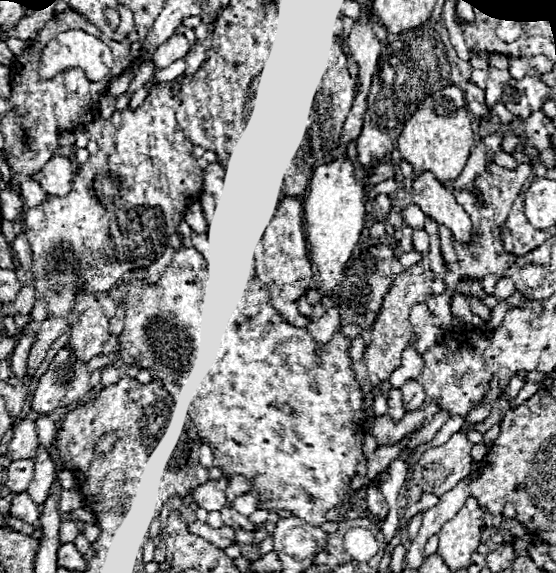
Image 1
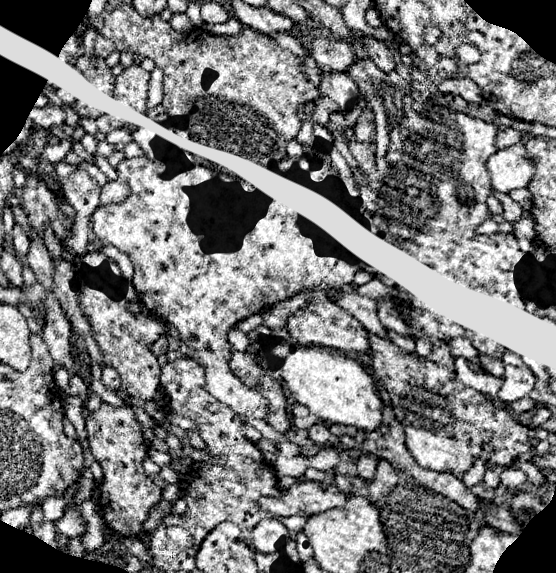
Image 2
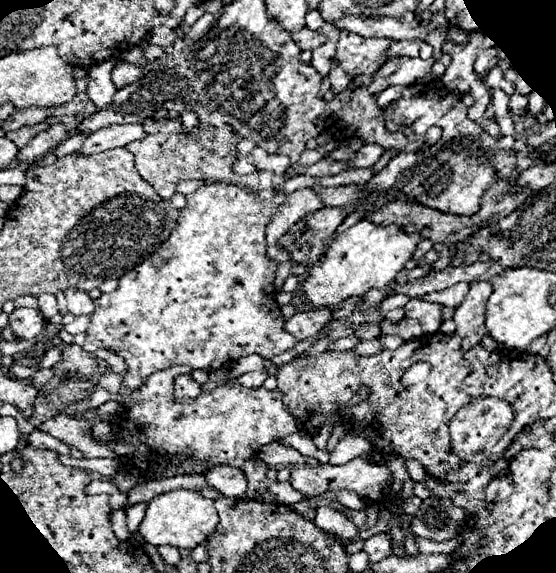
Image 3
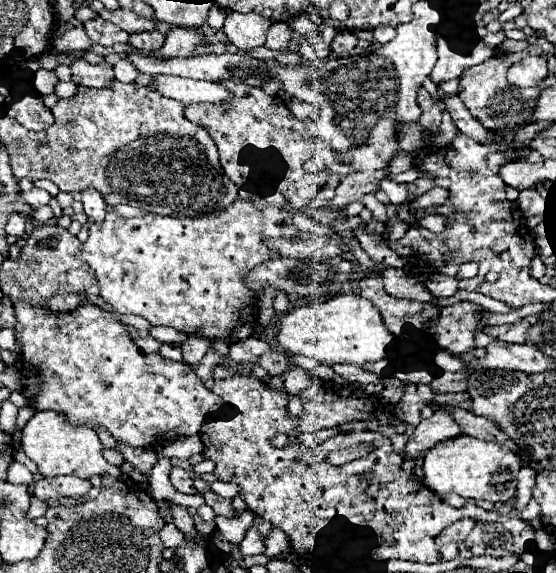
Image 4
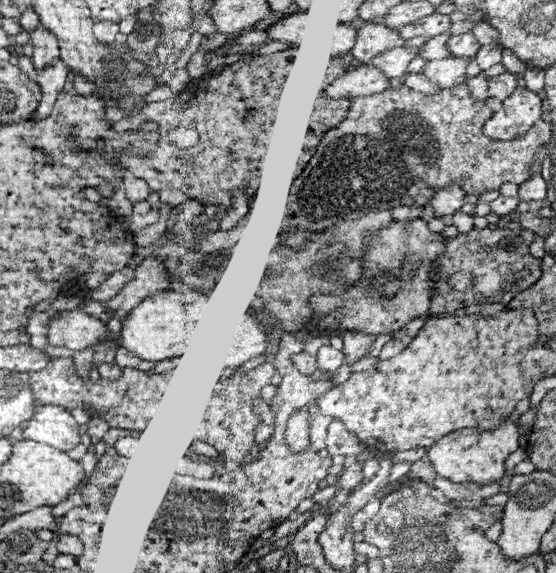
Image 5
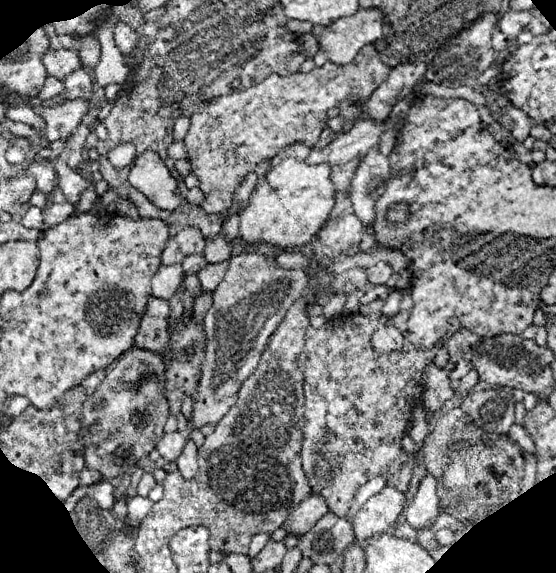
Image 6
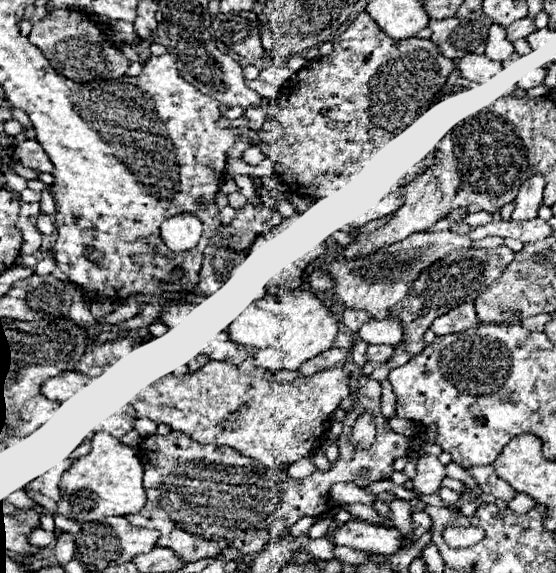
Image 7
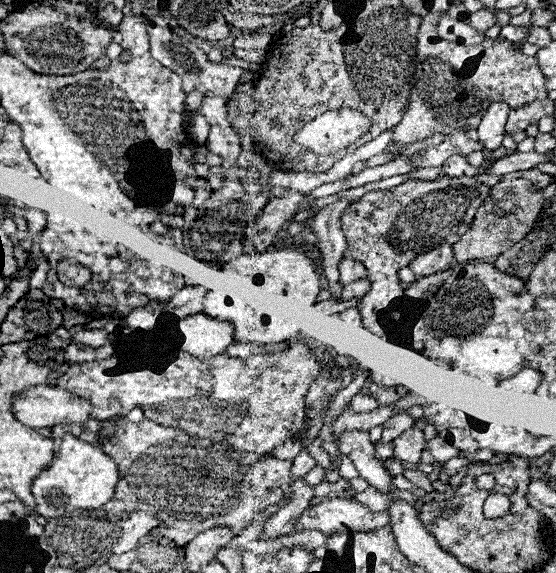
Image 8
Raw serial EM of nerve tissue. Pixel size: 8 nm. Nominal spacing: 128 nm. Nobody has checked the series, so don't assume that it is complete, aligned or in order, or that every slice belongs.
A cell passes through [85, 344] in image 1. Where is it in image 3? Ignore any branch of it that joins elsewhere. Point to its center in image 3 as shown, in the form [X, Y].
[102, 140]

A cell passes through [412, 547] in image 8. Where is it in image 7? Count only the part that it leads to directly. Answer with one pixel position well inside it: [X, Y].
[400, 512]

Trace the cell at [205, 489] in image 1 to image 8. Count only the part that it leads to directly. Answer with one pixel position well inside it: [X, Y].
[490, 132]

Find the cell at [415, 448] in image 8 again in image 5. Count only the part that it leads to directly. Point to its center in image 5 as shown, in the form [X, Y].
[350, 477]

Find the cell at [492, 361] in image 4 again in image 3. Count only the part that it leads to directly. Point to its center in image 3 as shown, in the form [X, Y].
[537, 178]

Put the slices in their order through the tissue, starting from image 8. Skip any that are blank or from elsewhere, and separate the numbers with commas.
8, 7, 6, 5, 4, 3, 2, 1

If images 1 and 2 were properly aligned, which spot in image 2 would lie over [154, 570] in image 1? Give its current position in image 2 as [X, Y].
[126, 46]

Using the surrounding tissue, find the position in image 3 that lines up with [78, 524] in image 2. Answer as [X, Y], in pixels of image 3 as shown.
[382, 542]

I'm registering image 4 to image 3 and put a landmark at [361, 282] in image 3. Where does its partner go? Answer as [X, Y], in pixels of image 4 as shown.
[342, 349]

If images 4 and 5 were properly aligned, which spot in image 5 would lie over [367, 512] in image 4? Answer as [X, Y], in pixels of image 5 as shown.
[180, 524]

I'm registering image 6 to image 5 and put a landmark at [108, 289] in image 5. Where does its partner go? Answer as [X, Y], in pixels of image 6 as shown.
[371, 185]

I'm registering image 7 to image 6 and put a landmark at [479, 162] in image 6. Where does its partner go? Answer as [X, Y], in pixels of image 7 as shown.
[87, 213]

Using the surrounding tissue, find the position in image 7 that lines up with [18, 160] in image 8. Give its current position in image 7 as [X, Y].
[35, 158]

